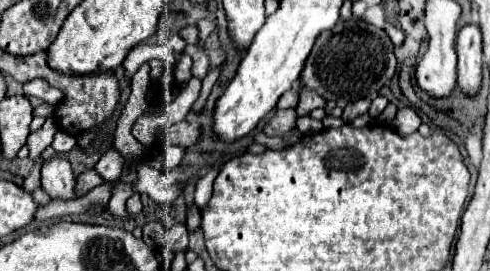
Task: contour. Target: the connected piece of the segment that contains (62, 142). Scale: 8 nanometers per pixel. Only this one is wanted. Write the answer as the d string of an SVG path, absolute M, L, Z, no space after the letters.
M55 133L55 139L53 139L53 143L51 143L51 147L57 151L57 153L67 153L67 151L71 151L73 147L77 145L77 139L75 137L67 137L65 133Z

